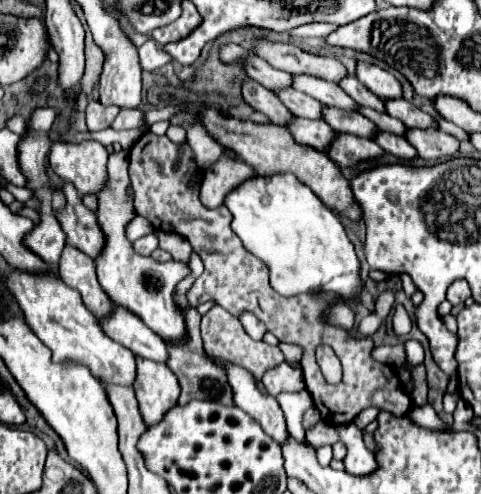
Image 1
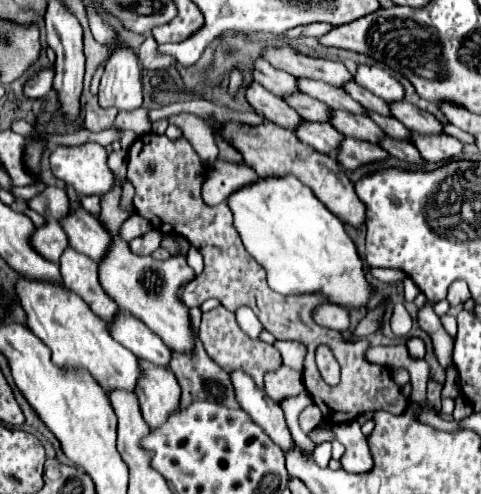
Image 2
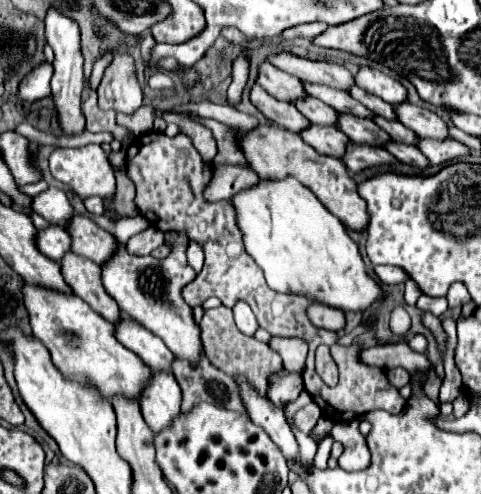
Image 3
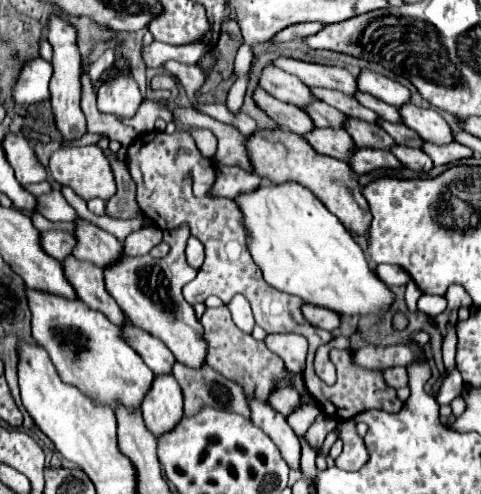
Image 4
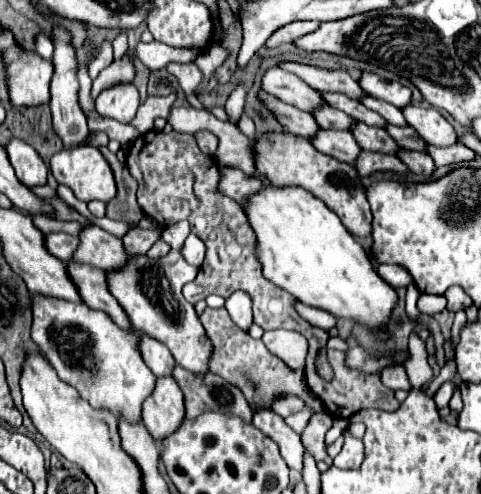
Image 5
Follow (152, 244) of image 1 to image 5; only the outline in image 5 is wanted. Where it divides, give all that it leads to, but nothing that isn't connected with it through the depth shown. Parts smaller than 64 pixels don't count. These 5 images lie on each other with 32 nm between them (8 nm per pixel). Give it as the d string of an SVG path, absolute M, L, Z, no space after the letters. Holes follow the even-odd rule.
M132 228L122 240L124 240L124 246L128 248L128 254L146 254L152 244L160 238L160 234L156 230L142 230L142 228Z

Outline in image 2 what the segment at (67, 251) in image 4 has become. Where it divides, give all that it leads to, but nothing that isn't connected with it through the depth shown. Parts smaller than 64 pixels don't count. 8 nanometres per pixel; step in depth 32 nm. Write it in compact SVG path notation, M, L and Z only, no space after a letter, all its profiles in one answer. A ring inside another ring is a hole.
M48 220L42 228L36 228L36 232L32 234L32 246L46 260L58 262L60 256L62 256L62 252L68 248L68 236L62 230L60 222Z

